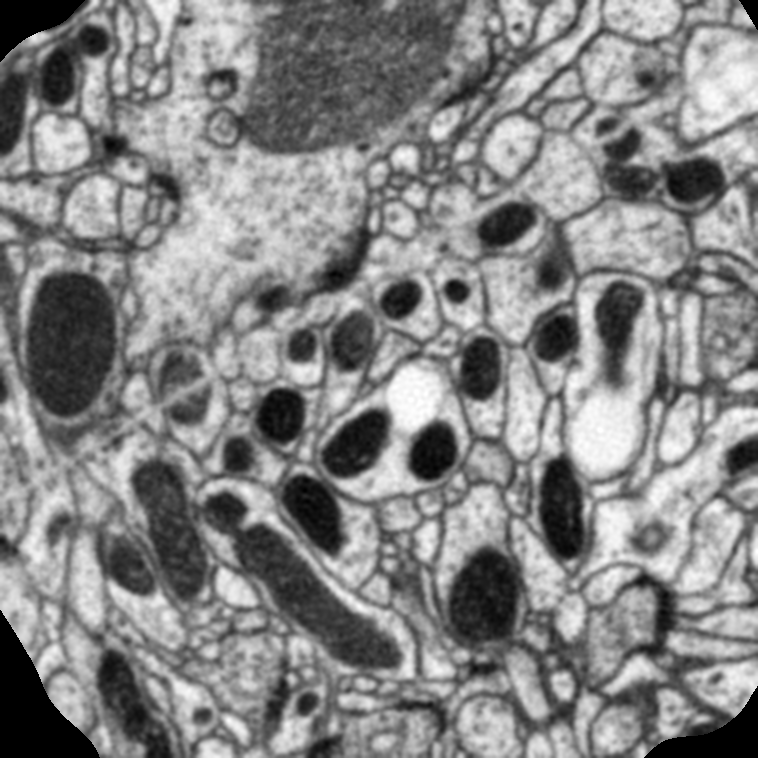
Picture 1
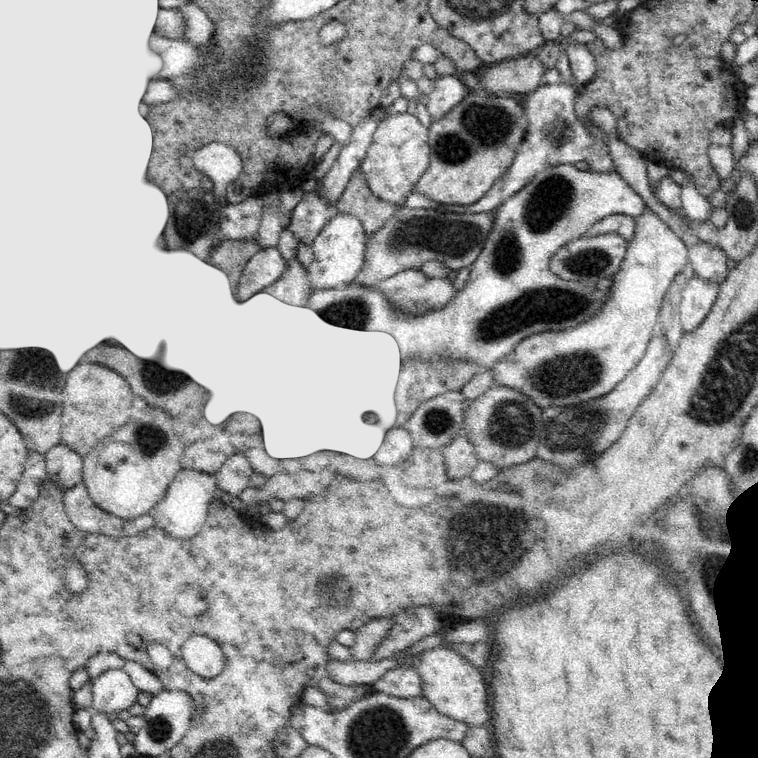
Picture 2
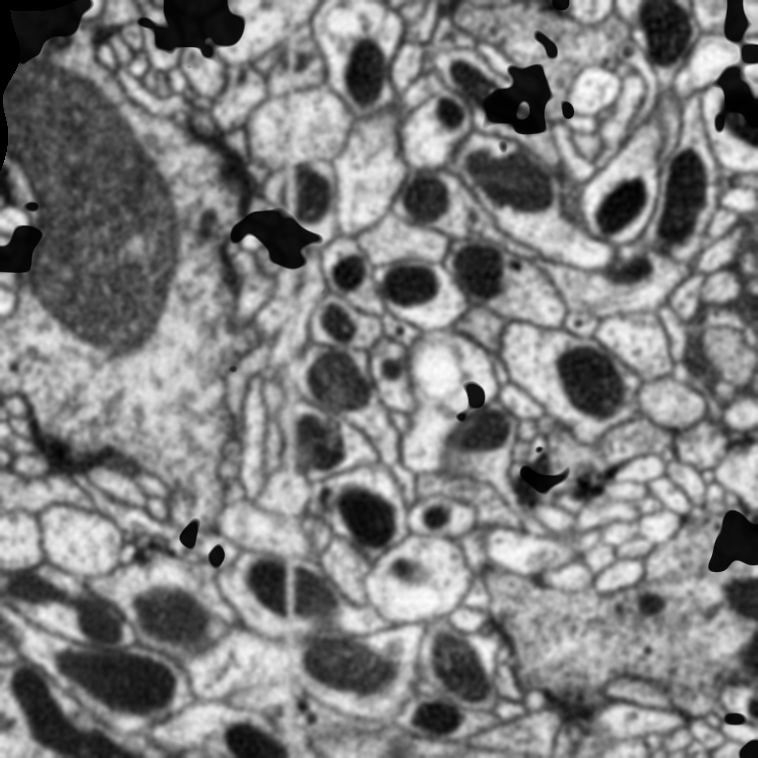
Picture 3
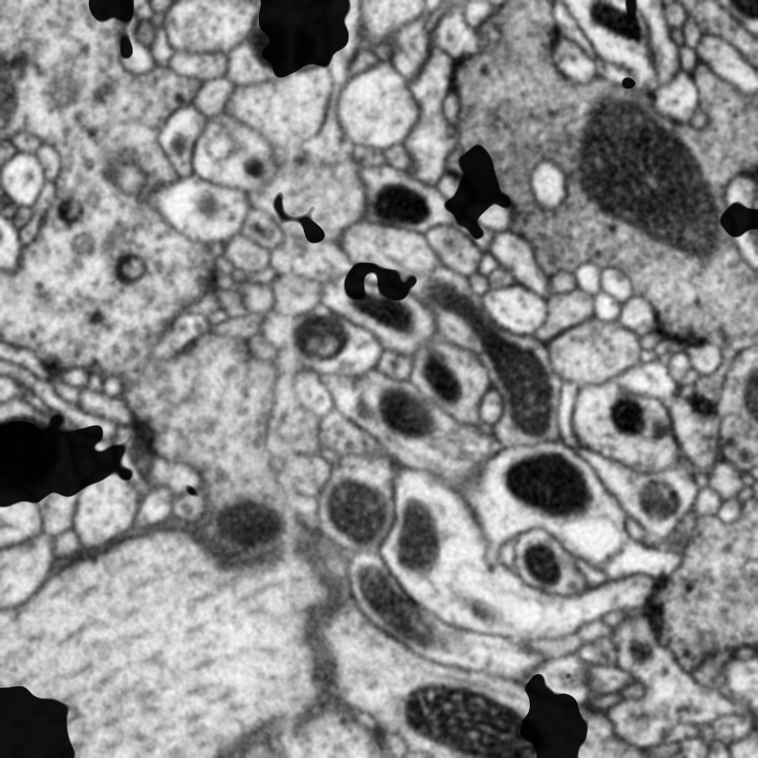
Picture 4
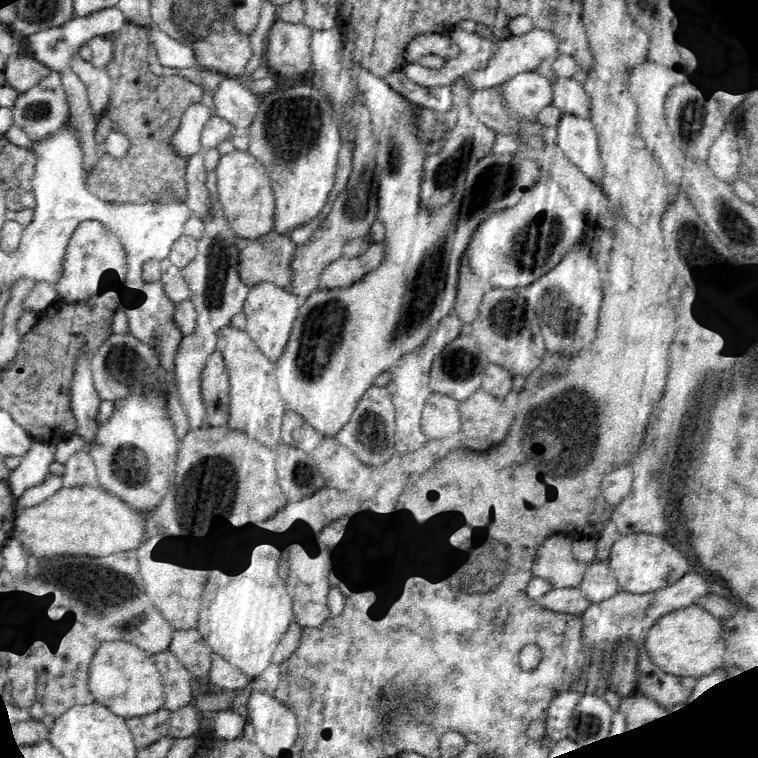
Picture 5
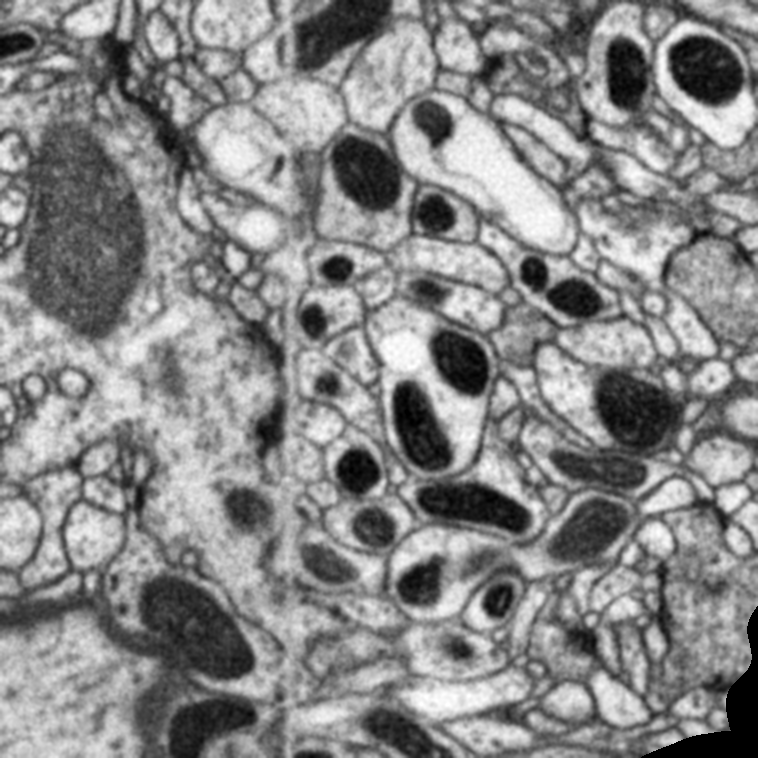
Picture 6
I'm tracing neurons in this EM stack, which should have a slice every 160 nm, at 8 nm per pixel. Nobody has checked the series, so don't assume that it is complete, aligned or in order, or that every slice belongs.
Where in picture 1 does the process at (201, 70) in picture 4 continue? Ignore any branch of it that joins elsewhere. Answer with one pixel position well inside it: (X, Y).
(566, 85)

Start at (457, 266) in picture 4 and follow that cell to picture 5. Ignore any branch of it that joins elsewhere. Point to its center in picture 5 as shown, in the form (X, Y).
(214, 384)

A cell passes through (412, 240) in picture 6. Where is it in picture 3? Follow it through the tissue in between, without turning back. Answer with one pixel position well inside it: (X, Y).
(495, 279)

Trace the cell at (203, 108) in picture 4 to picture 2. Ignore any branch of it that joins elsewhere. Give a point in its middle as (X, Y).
(64, 468)

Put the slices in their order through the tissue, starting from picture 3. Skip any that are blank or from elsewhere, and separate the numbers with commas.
3, 1, 6, 5, 2, 4

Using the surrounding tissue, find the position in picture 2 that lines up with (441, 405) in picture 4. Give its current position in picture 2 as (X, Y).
(418, 324)

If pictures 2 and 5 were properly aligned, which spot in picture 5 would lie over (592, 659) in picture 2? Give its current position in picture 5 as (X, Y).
(723, 454)

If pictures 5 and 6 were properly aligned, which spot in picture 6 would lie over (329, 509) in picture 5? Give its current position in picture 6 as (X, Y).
(287, 275)

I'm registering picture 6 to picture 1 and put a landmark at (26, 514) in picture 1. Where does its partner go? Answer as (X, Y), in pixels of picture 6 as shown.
(312, 751)

